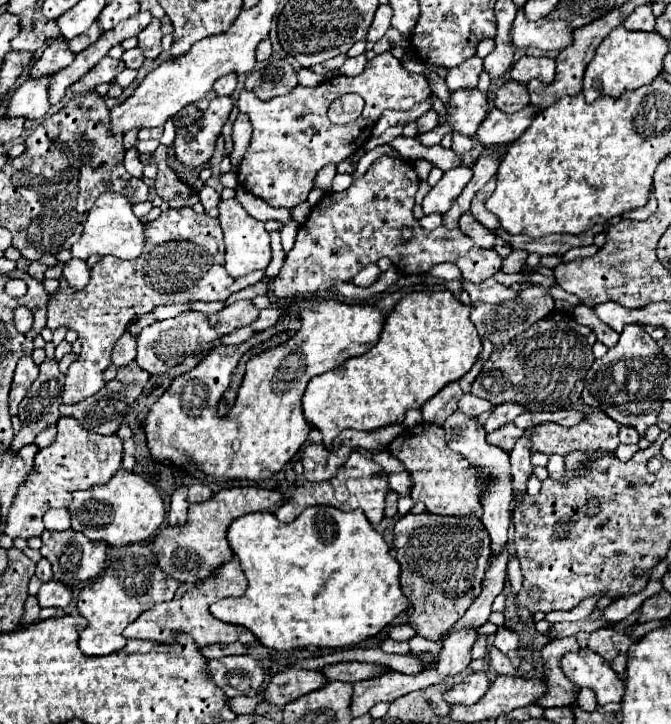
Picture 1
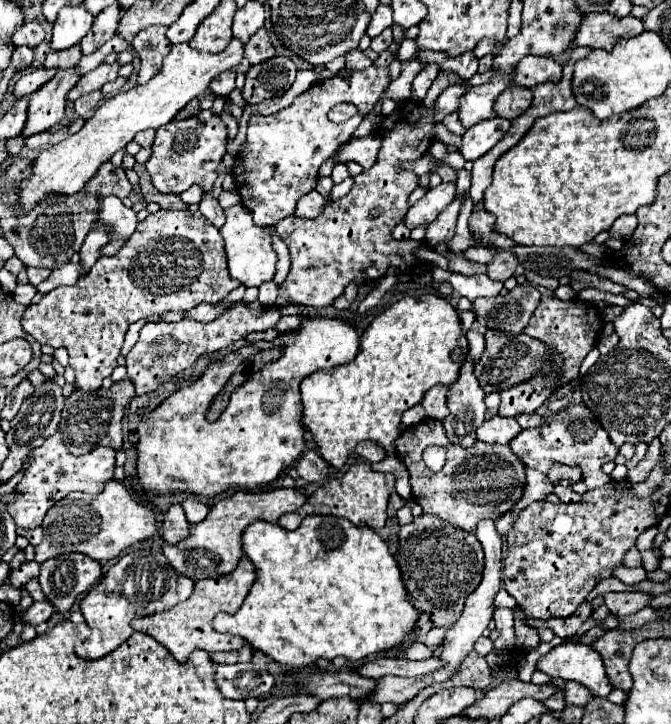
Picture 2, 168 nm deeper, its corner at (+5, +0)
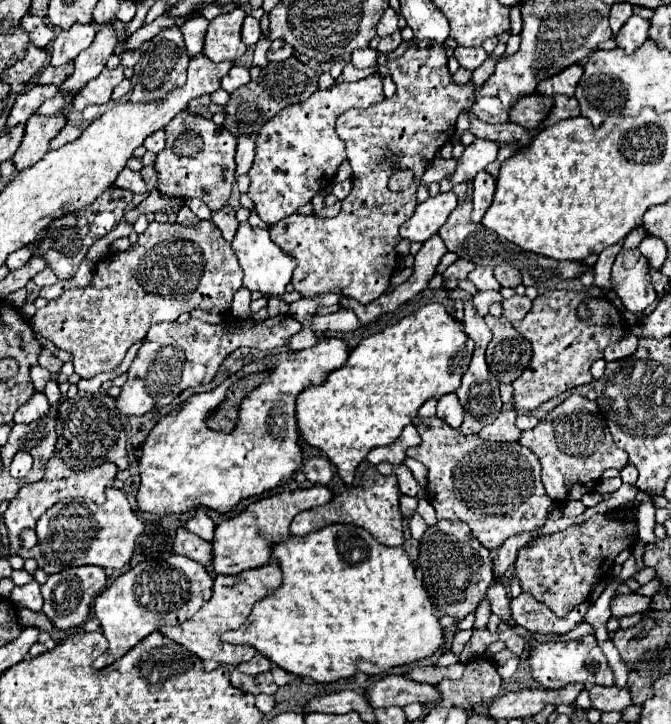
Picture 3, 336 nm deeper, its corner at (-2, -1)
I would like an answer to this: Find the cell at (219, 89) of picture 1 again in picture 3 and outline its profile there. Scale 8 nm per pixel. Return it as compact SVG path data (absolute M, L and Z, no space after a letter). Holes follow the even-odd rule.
M234 64L234 66L230 68L230 72L222 78L222 88L224 88L226 92L234 92L236 88L240 88L240 86L244 86L244 84L248 84L248 82L250 82L250 72L248 72L248 68Z

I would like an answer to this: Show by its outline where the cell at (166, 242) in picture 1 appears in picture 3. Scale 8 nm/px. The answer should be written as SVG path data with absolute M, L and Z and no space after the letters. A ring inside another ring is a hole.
M202 220L196 226L150 222L144 234L138 236L138 242L126 252L112 252L96 264L88 286L66 290L60 298L50 300L32 316L30 324L46 340L72 354L72 364L80 378L92 378L100 372L116 370L126 356L126 350L140 342L156 322L174 322L180 314L194 308L202 308L210 314L226 314L238 288L242 288L242 268L232 246L222 238L214 222Z

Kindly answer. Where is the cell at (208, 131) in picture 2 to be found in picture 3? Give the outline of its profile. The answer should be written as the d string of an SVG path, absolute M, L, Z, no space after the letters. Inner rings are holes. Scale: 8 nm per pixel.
M180 112L166 126L166 148L156 156L158 192L172 198L200 198L212 212L222 210L234 184L234 152L238 140L222 126L202 116Z

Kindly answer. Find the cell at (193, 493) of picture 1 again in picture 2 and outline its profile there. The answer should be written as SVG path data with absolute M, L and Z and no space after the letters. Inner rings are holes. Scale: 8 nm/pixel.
M189 495L185 501L183 501L183 509L185 509L185 515L187 515L187 521L189 523L199 523L201 519L205 519L209 507L205 503L201 503L197 497Z

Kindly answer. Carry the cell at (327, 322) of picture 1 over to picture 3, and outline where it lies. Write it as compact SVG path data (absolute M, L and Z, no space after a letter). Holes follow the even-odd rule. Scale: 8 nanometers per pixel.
M322 338L316 346L292 352L286 358L282 358L276 368L270 372L270 376L256 388L252 390L244 402L240 405L239 417L234 432L222 434L214 432L207 427L206 416L210 414L212 408L216 408L224 398L228 388L242 378L246 372L238 372L224 380L218 388L206 394L194 394L190 400L186 400L174 412L164 416L148 434L148 438L142 444L142 454L140 454L140 488L136 494L138 508L142 512L152 512L158 516L170 514L182 514L198 508L208 508L220 514L226 514L234 510L242 500L250 496L260 496L272 488L278 488L282 482L290 480L296 468L302 466L302 448L298 446L300 434L296 426L296 398L302 390L314 384L322 384L332 370L338 370L346 364L348 358L348 346L344 340L338 338Z

